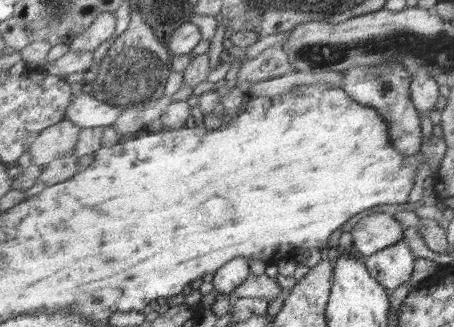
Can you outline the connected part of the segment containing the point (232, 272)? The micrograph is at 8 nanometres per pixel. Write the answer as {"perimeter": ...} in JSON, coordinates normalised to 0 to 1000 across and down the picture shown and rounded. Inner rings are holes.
{"perimeter":[[[522,786],[498,813],[489,813],[474,838],[469,838],[469,872],[478,896],[513,911],[511,896],[529,878],[555,841],[551,823],[553,801],[540,786]]]}

